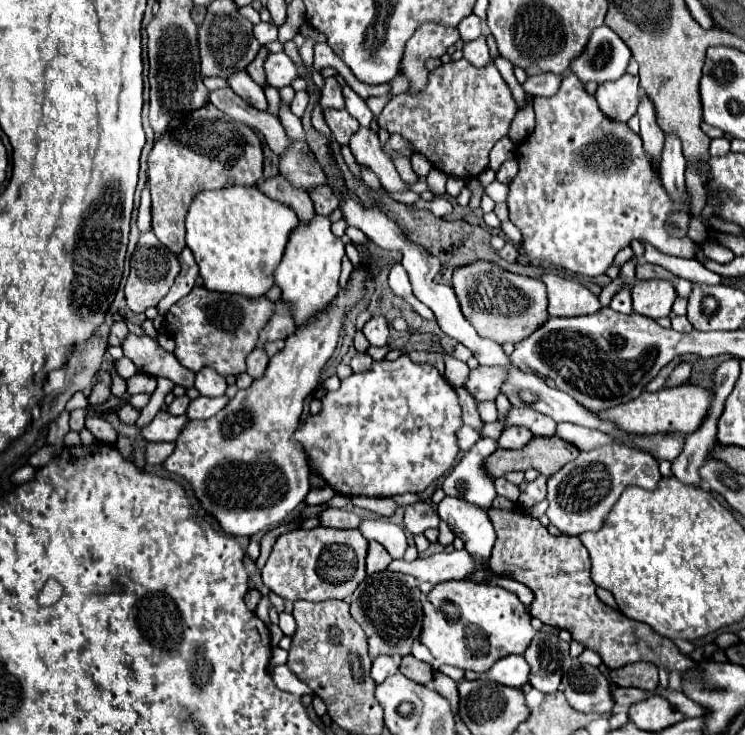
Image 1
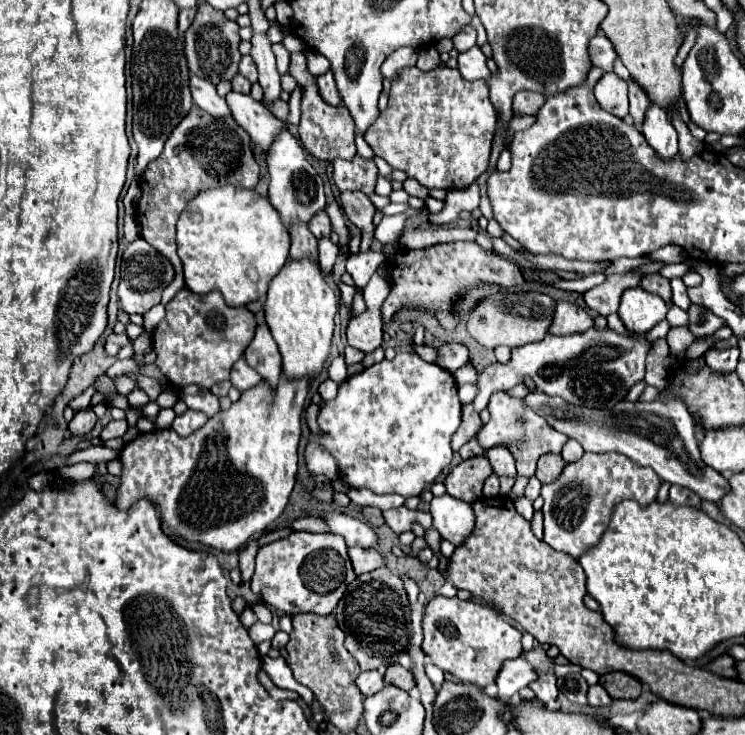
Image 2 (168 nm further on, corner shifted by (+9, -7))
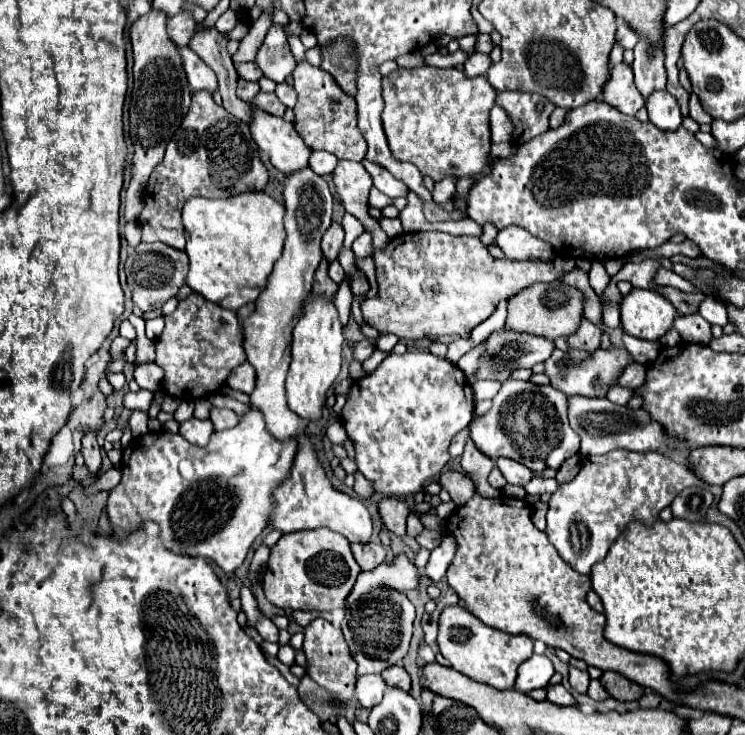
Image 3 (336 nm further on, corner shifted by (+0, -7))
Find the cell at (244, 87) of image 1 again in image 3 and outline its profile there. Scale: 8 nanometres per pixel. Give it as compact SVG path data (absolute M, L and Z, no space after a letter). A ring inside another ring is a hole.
M253 108L253 114L255 116L251 122L251 134L259 150L269 156L269 162L277 170L289 176L309 168L311 148L307 148L303 138L297 136L291 122L261 112L257 108Z

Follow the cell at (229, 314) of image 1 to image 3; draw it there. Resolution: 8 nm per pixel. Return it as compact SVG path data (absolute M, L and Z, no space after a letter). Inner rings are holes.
M199 294L181 300L173 314L165 316L165 330L155 340L155 364L163 368L163 392L177 400L195 400L217 392L229 372L245 362L243 334L237 314L211 304Z

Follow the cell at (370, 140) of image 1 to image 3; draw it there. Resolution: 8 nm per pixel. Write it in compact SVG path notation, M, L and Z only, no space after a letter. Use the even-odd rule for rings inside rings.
M341 160L333 172L333 184L335 184L337 196L339 196L345 212L353 214L365 226L365 230L371 230L375 248L383 248L389 242L389 238L381 230L379 222L375 218L371 218L367 212L369 210L367 196L373 186L373 180L371 180L369 172L363 168L363 164Z

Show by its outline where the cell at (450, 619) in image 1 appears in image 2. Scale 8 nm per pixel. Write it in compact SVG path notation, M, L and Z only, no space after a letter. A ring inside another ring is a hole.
M436 596L426 604L422 628L422 650L430 656L432 664L450 672L460 682L470 682L480 688L494 682L504 660L522 656L522 632L508 624L500 612L482 602L460 600L458 596Z

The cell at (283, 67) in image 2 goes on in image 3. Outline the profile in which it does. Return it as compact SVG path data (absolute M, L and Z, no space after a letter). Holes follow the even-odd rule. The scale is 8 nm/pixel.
M273 24L257 50L255 64L263 70L263 76L271 78L273 82L285 82L285 78L293 72L295 60L291 54L291 48L287 44L287 38L283 34L283 26Z

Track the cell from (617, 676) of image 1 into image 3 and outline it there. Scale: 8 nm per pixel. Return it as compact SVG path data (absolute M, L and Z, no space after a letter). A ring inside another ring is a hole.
M603 672L599 682L605 686L609 696L619 702L631 702L631 700L641 698L641 694L643 694L643 688L639 684L627 680L625 676L621 676L617 672Z

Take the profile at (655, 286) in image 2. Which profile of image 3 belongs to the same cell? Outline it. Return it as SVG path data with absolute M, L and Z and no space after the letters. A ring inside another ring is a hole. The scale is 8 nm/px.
M661 286L657 288L657 292L661 296L665 296L681 316L687 316L687 314L697 314L699 310L699 304L705 300L705 294L703 292L697 292L697 294L685 294L677 288L671 288L671 286Z

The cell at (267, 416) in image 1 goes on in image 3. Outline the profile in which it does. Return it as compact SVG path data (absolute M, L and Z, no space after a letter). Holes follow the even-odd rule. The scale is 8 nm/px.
M249 408L235 428L213 432L205 448L189 444L181 434L149 432L139 436L123 450L123 478L109 492L107 516L113 534L119 540L125 540L131 532L139 530L143 522L153 520L159 524L159 536L171 552L201 556L213 560L223 572L233 572L243 564L253 540L265 530L271 514L271 492L287 478L295 452L297 442L275 440L265 428L263 414L255 408Z

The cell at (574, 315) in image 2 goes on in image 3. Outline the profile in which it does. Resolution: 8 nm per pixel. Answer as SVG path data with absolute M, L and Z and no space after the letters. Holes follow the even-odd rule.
M583 318L579 330L567 340L569 340L569 348L579 348L583 352L595 352L595 348L599 348L601 344L601 330Z

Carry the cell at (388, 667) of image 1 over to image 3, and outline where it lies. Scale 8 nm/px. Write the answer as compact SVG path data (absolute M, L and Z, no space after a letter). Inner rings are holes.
M367 674L367 676L359 676L357 684L355 684L355 698L359 700L359 704L363 708L373 708L381 702L383 692L385 692L385 680L379 674Z

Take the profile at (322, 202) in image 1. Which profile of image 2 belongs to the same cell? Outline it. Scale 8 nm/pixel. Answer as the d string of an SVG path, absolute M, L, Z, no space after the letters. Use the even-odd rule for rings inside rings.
M322 210L322 212L316 212L314 214L314 220L310 220L308 224L310 232L316 236L316 238L324 238L324 236L330 236L330 220L328 220L328 214Z

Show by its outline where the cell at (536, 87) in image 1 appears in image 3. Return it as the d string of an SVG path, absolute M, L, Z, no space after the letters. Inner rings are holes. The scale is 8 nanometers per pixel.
M521 90L497 92L495 104L503 106L511 118L511 124L515 128L511 134L511 144L515 148L549 130L549 116L555 108L545 96Z

